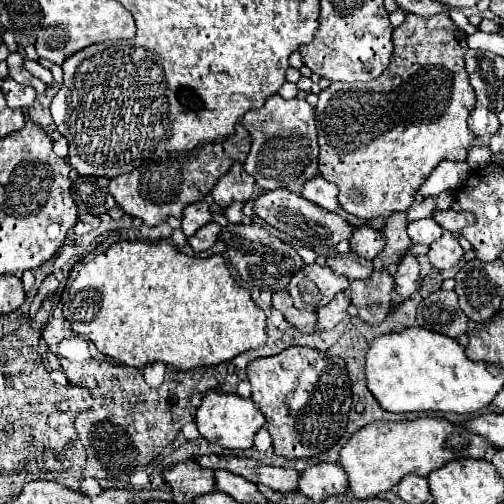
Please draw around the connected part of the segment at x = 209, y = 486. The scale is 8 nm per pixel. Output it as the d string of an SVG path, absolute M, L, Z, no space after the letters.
M187 459L183 463L177 463L165 469L161 477L171 487L171 493L179 503L189 503L197 495L203 495L215 489L213 471L203 469L195 459Z

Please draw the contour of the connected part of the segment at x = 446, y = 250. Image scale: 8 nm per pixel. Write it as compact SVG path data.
M445 231L437 241L429 245L429 261L435 269L449 269L463 257L463 247L459 245L457 237Z

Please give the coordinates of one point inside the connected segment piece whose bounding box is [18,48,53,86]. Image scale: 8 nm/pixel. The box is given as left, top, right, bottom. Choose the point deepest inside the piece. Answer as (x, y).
(35, 68)

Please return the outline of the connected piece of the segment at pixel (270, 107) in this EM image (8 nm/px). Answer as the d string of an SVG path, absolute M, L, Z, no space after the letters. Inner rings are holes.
M271 95L261 109L251 109L243 115L241 125L251 133L253 143L249 157L245 161L245 171L255 177L263 189L289 189L301 193L303 185L319 175L317 157L317 129L313 107L303 99L283 99L281 95Z

